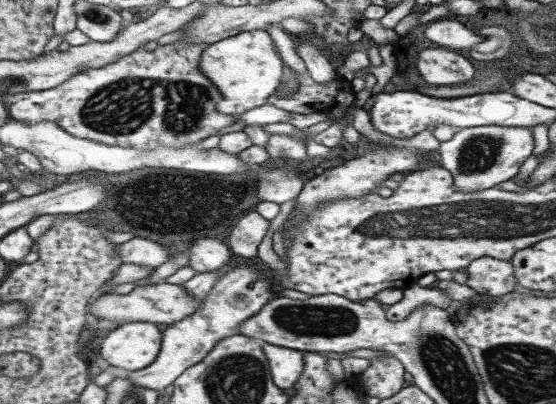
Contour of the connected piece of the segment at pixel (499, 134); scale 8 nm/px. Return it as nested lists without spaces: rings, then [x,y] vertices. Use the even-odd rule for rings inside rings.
[[[487,125],[457,129],[450,141],[440,144],[435,155],[440,165],[452,173],[458,191],[474,193],[513,179],[520,166],[533,155],[534,146],[532,128]]]

